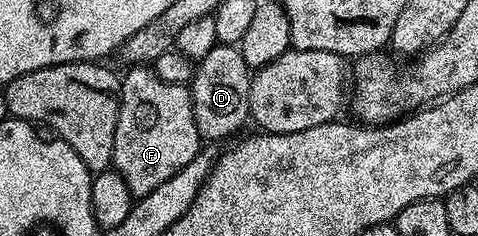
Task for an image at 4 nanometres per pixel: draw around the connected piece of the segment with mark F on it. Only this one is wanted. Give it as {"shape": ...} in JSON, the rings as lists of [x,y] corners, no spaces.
{"shape":[[[135,65],[121,79],[119,88],[119,116],[117,117],[117,133],[113,137],[113,157],[111,167],[121,177],[125,177],[125,185],[129,185],[135,199],[144,199],[157,185],[169,181],[173,173],[181,173],[193,157],[201,150],[201,136],[197,129],[197,121],[193,121],[193,101],[188,84],[173,85],[169,81],[161,81],[154,70],[147,65]]]}

